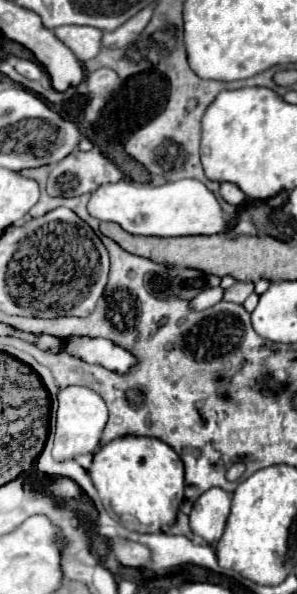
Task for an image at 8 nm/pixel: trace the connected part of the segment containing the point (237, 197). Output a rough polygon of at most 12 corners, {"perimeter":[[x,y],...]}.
{"perimeter":[[220,183],[224,201],[236,207],[246,203],[246,195],[234,183]]}

